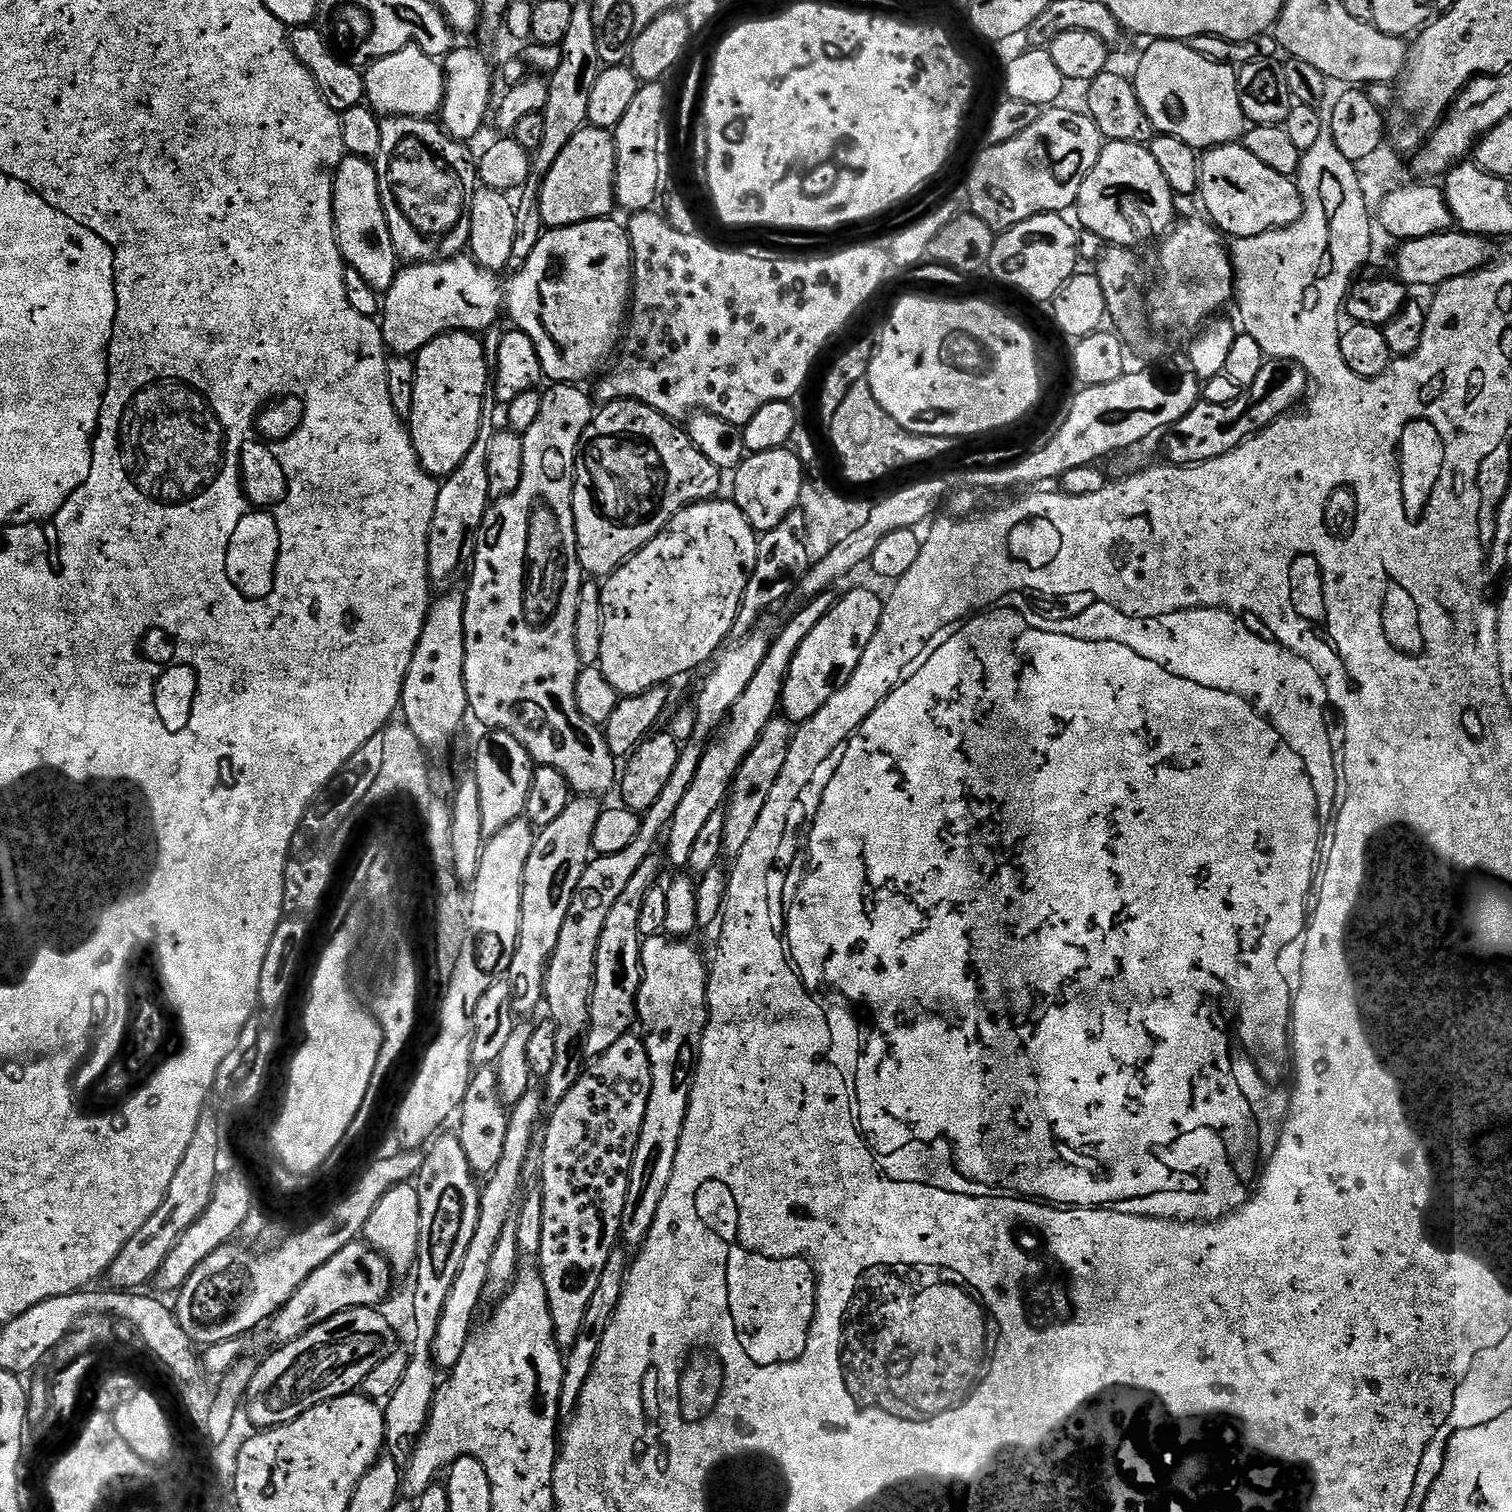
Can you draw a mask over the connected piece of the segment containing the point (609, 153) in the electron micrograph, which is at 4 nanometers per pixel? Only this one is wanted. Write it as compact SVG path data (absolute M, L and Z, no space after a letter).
M585 126L570 138L546 174L540 194L541 218L549 229L564 228L611 217L616 207L616 137L607 128Z

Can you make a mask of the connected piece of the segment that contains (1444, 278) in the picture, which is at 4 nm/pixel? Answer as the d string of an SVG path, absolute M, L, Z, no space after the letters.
M1459 230L1430 234L1426 238L1418 238L1417 240L1405 240L1395 253L1395 279L1413 289L1415 289L1414 287L1439 289L1440 285L1446 282L1457 280L1471 272L1478 272L1493 263L1497 253L1495 254L1496 248L1492 244L1495 243L1491 239Z

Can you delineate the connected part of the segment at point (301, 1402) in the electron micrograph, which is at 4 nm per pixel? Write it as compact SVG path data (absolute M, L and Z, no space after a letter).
M375 1307L351 1308L334 1314L289 1344L279 1345L273 1356L259 1361L248 1387L246 1409L256 1430L276 1428L327 1400L355 1393L360 1383L394 1350L388 1320Z

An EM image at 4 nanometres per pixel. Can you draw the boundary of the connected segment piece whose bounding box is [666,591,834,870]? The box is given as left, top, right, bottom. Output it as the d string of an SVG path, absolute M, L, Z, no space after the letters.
M831 591L822 592L819 596L811 597L804 605L789 618L780 633L772 636L772 645L768 647L766 658L762 658L762 666L754 673L754 678L746 690L742 690L742 698L734 702L732 711L728 713L728 719L720 728L718 735L709 743L702 754L702 762L698 762L698 771L694 774L694 782L690 782L690 790L686 790L686 798L674 810L674 818L668 826L666 844L668 840L668 852L666 860L676 870L688 868L690 853L694 847L698 833L704 824L710 819L710 814L721 811L725 807L732 789L732 781L739 772L747 755L758 742L764 728L777 715L781 707L780 696L784 692L784 683L790 670L790 662L794 662L794 654L798 646L814 630L814 626L824 615L829 612L834 603Z

